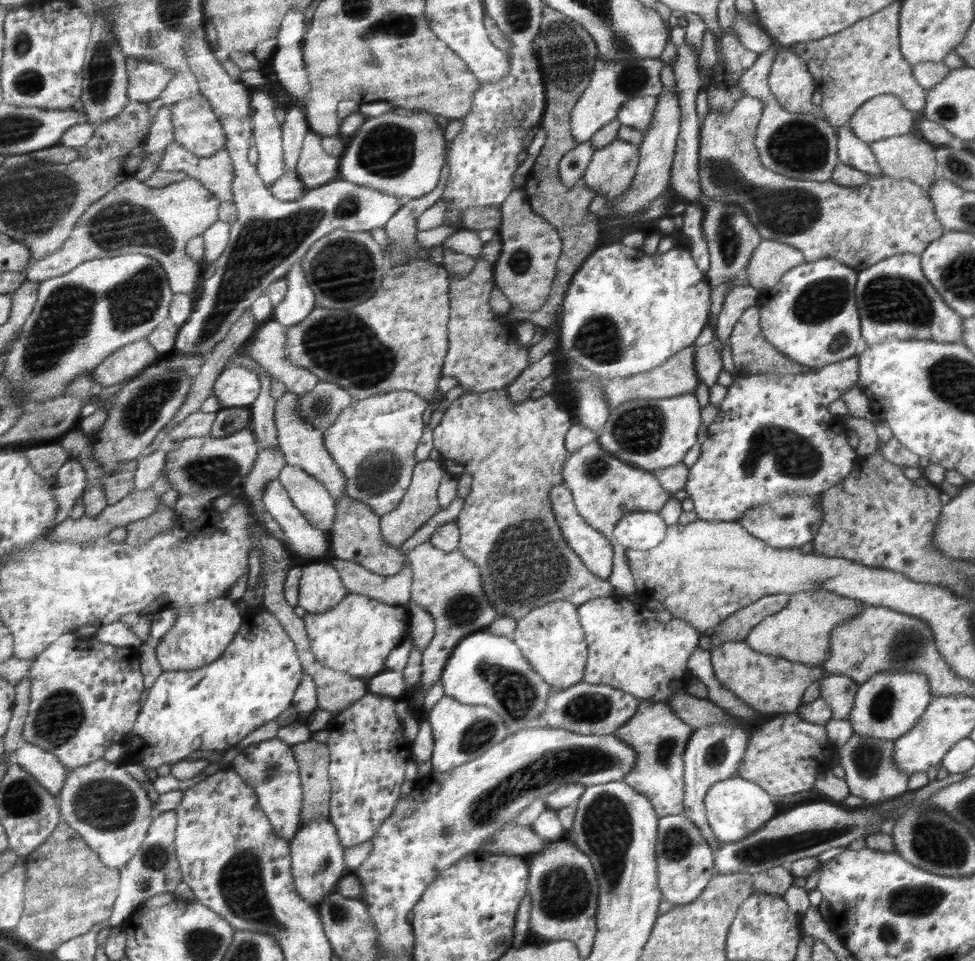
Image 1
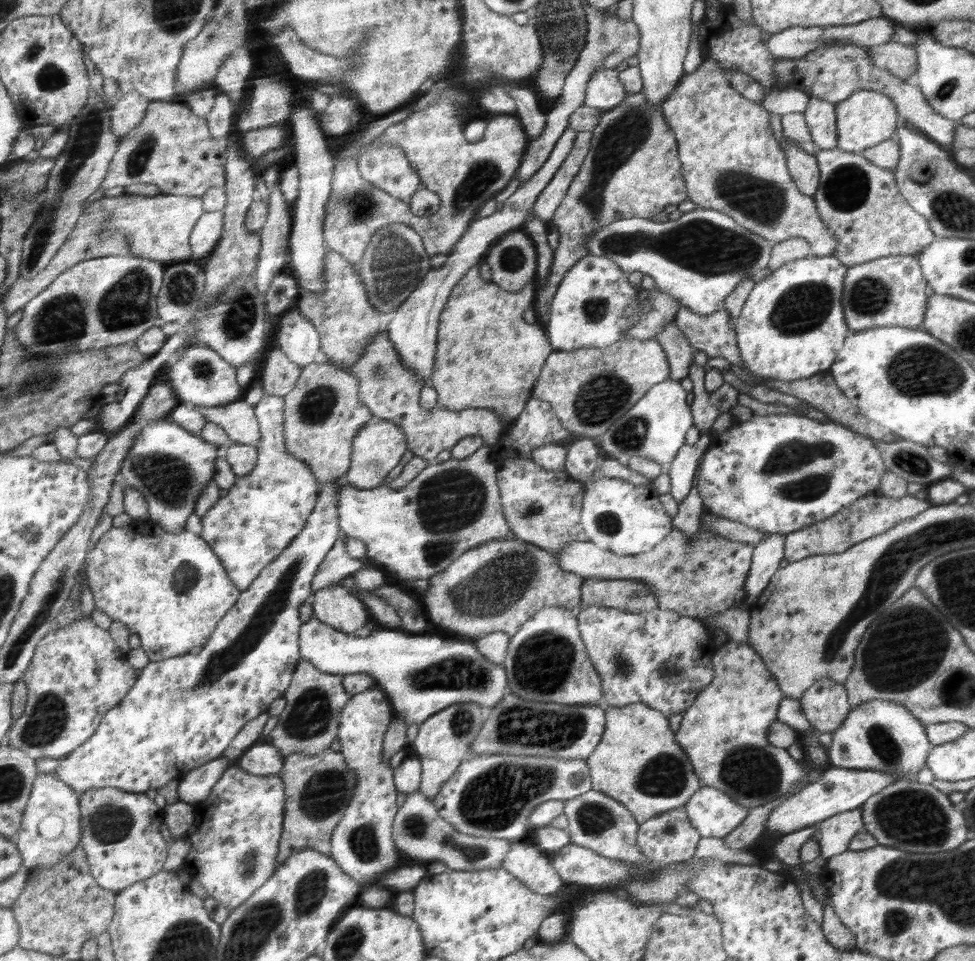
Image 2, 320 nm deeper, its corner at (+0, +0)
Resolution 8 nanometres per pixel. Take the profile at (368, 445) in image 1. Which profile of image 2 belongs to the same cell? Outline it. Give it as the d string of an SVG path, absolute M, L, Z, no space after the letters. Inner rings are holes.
M373 416L358 431L352 443L351 465L344 477L357 489L371 489L385 484L387 474L394 468L408 449L408 437L402 424Z

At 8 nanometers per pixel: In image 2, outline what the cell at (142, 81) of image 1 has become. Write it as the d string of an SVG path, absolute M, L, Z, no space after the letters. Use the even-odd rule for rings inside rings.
M140 92L125 94L113 107L114 129L120 140L142 122L150 107L150 101Z

